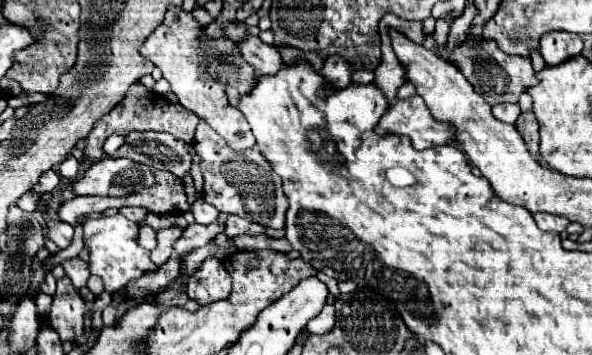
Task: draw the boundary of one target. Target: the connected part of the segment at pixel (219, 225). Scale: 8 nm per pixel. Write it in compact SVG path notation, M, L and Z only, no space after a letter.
M218 219L212 221L210 225L198 225L198 223L188 225L184 229L184 235L174 243L172 257L178 257L178 255L182 255L186 251L192 251L192 249L198 249L198 247L210 243L216 235L224 233L224 229L226 229L226 223L218 221Z

